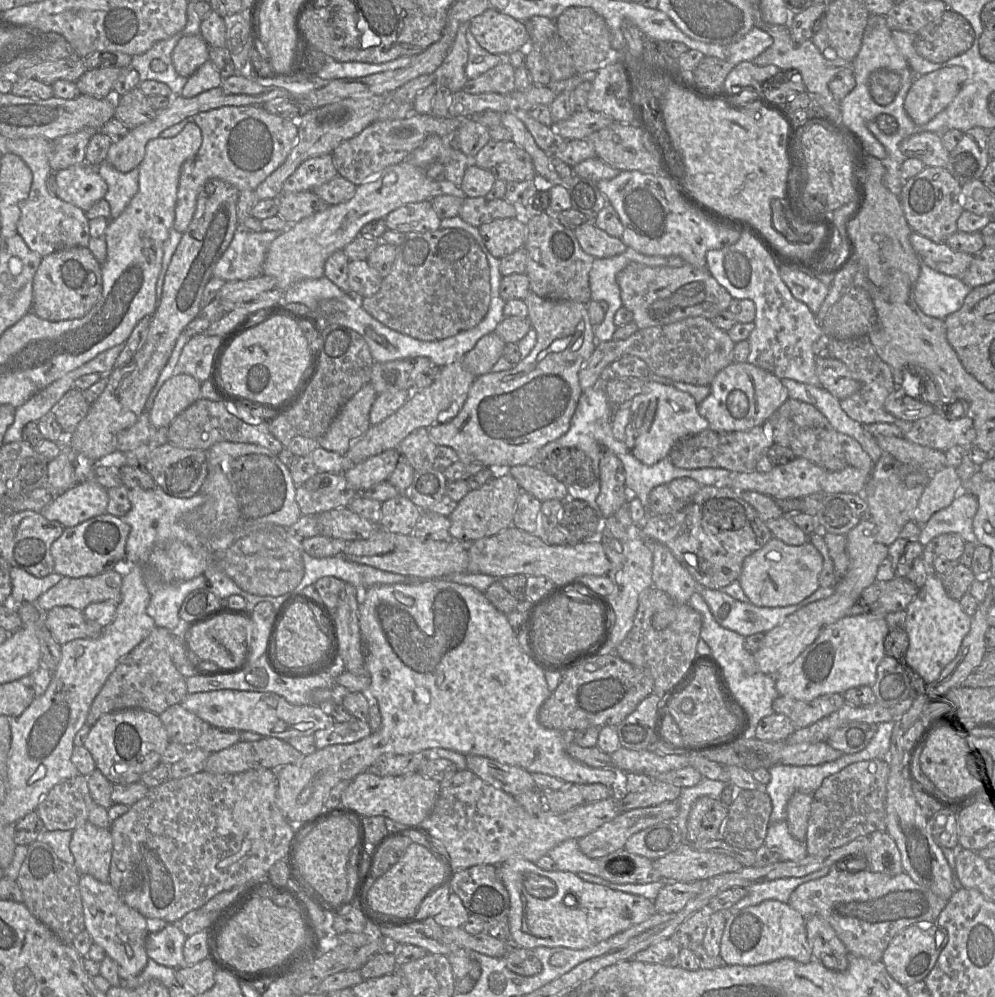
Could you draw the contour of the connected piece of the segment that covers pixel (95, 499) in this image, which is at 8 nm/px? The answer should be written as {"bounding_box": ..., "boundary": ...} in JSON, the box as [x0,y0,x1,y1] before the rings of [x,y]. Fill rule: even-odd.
{"bounding_box":[40,481,107,528],"boundary":[[[85,481],[55,496],[40,513],[66,528],[107,513],[107,505],[107,489],[94,481]]]}

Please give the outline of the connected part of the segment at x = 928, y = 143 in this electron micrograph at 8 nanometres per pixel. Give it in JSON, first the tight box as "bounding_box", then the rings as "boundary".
{"bounding_box":[899,131,950,167],"boundary":[[[929,131],[905,138],[899,148],[906,158],[918,158],[929,167],[946,167],[950,155],[941,134]]]}

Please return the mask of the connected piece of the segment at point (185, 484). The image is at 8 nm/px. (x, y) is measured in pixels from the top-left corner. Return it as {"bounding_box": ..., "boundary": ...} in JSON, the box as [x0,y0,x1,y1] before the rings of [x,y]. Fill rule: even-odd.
{"bounding_box":[138,443,207,498],"boundary":[[[165,443],[154,449],[138,467],[147,472],[166,494],[176,498],[191,498],[200,492],[207,476],[206,451],[183,449]]]}

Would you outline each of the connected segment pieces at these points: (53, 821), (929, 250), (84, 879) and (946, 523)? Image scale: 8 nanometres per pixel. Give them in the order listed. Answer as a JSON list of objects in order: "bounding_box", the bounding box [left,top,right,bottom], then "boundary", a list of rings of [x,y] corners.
[{"bounding_box":[36,775,93,831],"boundary":[[[78,775],[55,785],[36,808],[49,831],[75,830],[88,822],[93,801],[85,776]]]},{"bounding_box":[910,232,975,279],"boundary":[[[912,232],[910,243],[921,261],[927,266],[959,279],[968,270],[975,256],[957,252],[946,243],[935,243],[916,232]]]},{"bounding_box":[79,874,149,978],"boundary":[[[80,874],[79,889],[82,899],[85,929],[94,943],[101,946],[117,965],[120,978],[139,975],[149,959],[146,952],[146,938],[149,934],[146,918],[127,906],[112,885],[102,883],[87,874]]]},{"bounding_box":[917,491,977,546],"boundary":[[[961,491],[948,507],[934,513],[921,527],[917,541],[927,546],[933,538],[953,533],[959,535],[965,542],[977,544],[973,531],[973,520],[977,509],[976,498]]]}]

